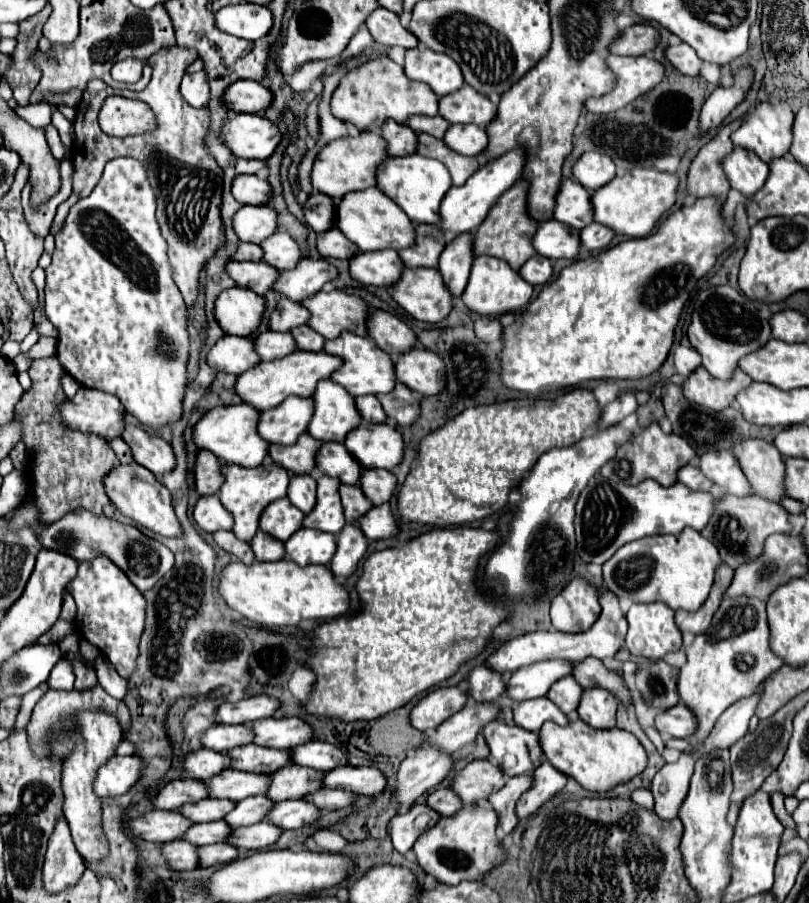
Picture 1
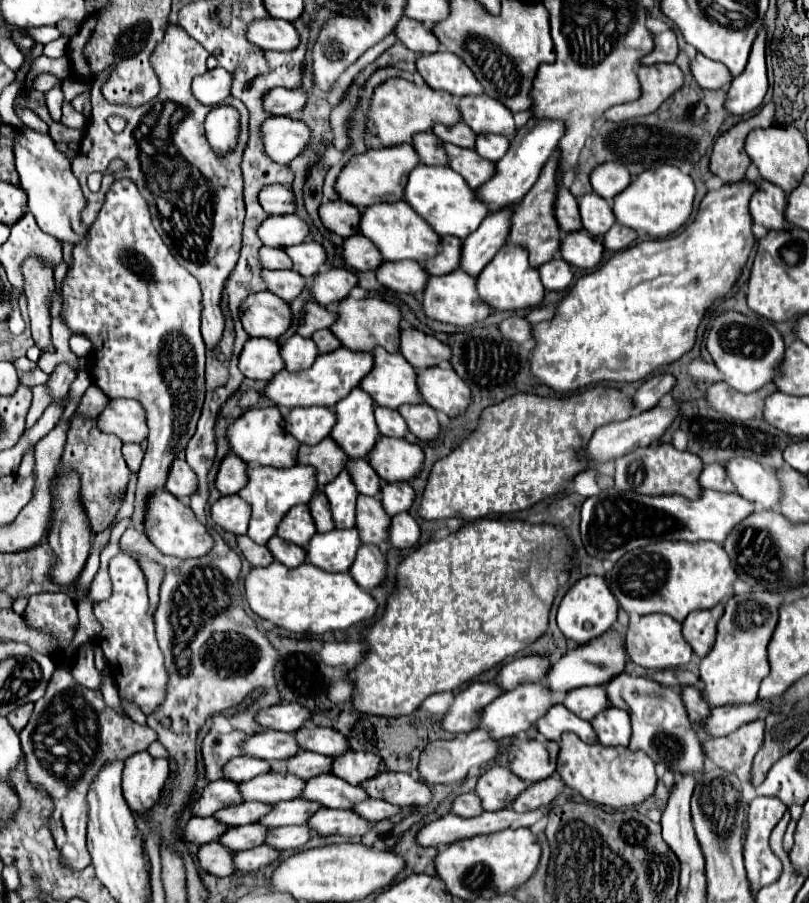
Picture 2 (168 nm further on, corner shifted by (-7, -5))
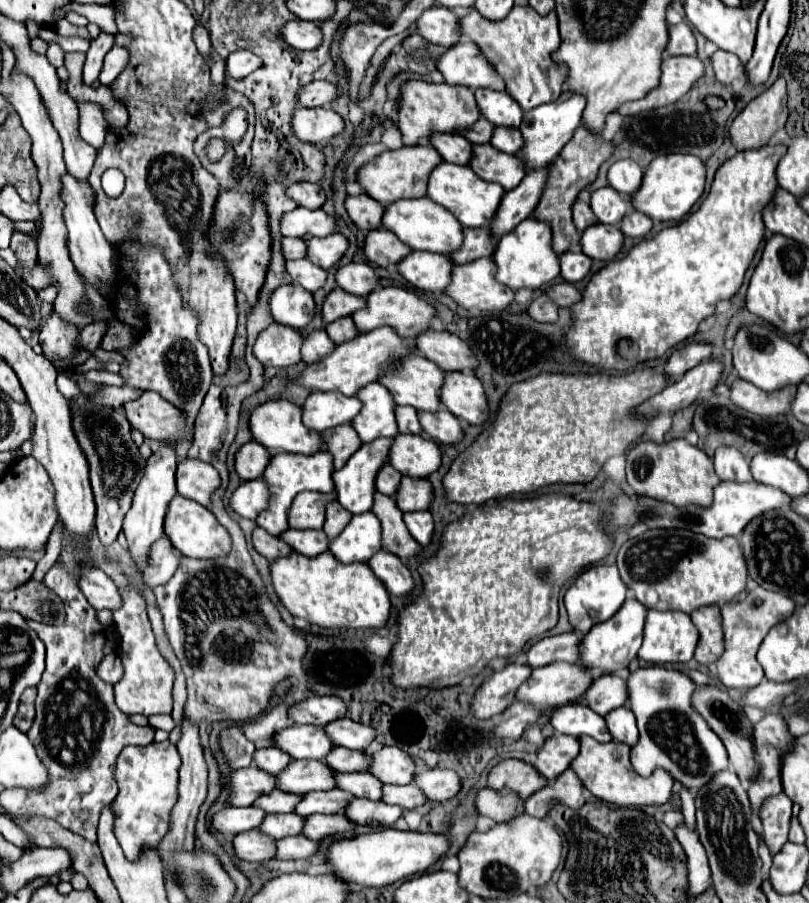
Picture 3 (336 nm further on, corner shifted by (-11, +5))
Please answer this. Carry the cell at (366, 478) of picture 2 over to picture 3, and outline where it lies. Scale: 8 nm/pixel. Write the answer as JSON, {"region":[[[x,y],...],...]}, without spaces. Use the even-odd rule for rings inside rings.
{"region":[[[383,465],[383,469],[377,475],[377,491],[381,491],[383,495],[395,495],[401,483],[401,473],[397,473],[397,469],[393,469],[391,465]]]}

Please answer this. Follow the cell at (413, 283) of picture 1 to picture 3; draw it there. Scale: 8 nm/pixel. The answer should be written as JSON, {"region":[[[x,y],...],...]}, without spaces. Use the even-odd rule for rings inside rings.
{"region":[[[477,259],[467,265],[457,265],[453,269],[447,295],[459,307],[469,311],[507,309],[515,299],[515,291],[495,279],[495,269],[497,267],[493,259]]]}

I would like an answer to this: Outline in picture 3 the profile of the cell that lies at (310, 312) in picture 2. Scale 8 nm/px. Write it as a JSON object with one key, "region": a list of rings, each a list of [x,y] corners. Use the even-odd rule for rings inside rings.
{"region":[[[337,287],[327,295],[327,299],[323,303],[323,319],[325,319],[325,323],[331,323],[331,321],[347,317],[363,307],[365,307],[365,297],[355,297]]]}

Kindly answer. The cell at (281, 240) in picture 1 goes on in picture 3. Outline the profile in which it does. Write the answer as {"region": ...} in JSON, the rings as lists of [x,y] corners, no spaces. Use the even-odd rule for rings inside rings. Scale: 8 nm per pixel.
{"region":[[[333,233],[329,237],[321,237],[321,239],[309,239],[307,241],[309,253],[307,259],[323,269],[331,269],[349,249],[349,241],[345,235],[341,233]]]}

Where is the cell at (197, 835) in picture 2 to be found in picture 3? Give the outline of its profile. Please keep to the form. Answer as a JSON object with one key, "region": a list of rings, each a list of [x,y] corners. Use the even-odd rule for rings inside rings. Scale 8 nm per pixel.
{"region":[[[227,807],[213,817],[213,829],[223,835],[237,835],[257,829],[265,819],[265,811],[257,807]]]}

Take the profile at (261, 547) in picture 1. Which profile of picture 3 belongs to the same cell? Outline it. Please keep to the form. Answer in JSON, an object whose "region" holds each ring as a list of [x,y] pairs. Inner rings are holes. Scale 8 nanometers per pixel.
{"region":[[[287,529],[281,539],[289,543],[297,553],[307,555],[307,557],[317,557],[319,553],[325,553],[329,549],[329,537],[323,531],[313,531],[313,529]]]}

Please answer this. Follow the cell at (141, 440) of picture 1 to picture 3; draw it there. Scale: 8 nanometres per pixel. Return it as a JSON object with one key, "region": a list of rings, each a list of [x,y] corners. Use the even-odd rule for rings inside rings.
{"region":[[[185,459],[177,467],[177,491],[181,497],[211,505],[211,495],[221,487],[221,477],[217,469],[209,463],[197,459]]]}

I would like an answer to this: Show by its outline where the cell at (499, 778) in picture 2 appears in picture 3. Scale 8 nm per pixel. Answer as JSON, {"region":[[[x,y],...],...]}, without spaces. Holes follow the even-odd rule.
{"region":[[[507,759],[491,769],[487,785],[495,791],[511,789],[519,793],[521,799],[527,799],[537,793],[537,789],[543,789],[547,785],[547,779],[541,777],[533,765],[519,759]]]}

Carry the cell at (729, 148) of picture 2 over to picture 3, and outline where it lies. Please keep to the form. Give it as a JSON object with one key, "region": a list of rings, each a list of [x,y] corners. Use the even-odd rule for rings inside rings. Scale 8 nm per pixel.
{"region":[[[779,77],[769,89],[757,95],[735,119],[729,129],[731,143],[737,151],[759,149],[767,145],[781,123],[787,121],[787,87]]]}

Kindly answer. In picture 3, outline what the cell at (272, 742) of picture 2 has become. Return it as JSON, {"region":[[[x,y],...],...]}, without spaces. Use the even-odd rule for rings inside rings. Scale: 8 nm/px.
{"region":[[[293,725],[275,735],[275,745],[293,759],[325,759],[329,749],[337,747],[329,741],[323,727]]]}

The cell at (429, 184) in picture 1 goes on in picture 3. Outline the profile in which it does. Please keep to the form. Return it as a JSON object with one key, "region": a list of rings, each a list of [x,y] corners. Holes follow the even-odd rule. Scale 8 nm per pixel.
{"region":[[[447,161],[433,169],[427,189],[427,197],[449,209],[463,227],[487,227],[499,209],[503,193],[505,189],[501,189],[501,185],[481,181],[481,177],[477,177],[467,165],[453,165]]]}

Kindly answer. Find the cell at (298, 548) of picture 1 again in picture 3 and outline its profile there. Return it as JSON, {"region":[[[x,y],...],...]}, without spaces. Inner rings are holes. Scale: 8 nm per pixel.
{"region":[[[373,511],[353,515],[343,533],[329,543],[329,551],[341,563],[367,563],[381,549],[381,523]]]}

